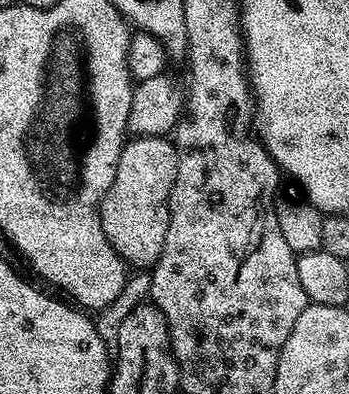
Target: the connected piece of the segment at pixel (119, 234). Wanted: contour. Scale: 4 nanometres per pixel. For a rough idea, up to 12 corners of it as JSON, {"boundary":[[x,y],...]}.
{"boundary":[[135,136],[99,205],[128,267],[154,267],[169,232],[174,141]]}

